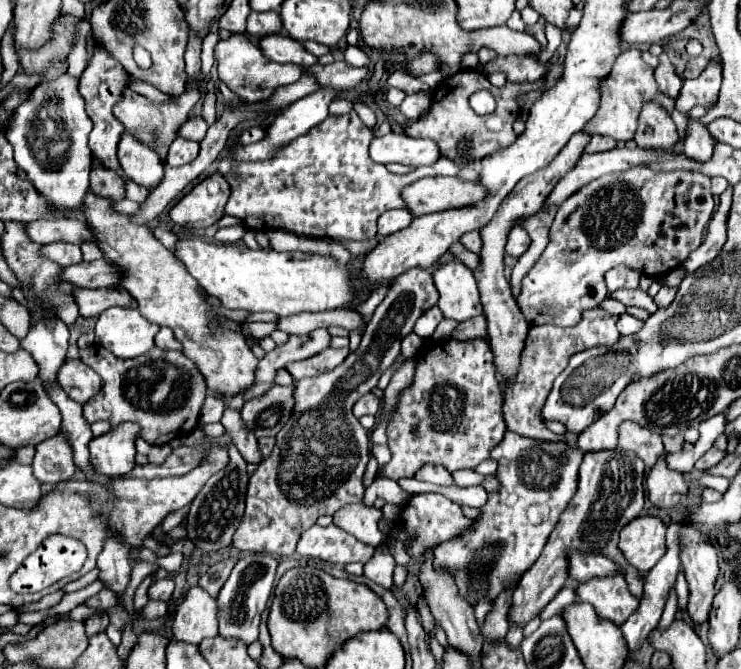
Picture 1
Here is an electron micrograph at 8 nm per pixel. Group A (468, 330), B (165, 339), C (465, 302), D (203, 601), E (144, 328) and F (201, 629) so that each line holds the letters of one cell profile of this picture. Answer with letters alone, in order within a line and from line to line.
A
B
C
D F
E

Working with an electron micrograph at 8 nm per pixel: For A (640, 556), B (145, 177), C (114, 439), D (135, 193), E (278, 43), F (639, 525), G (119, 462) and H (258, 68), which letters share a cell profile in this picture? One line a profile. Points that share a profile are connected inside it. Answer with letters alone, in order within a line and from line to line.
A F
B
C G
D
E
H

